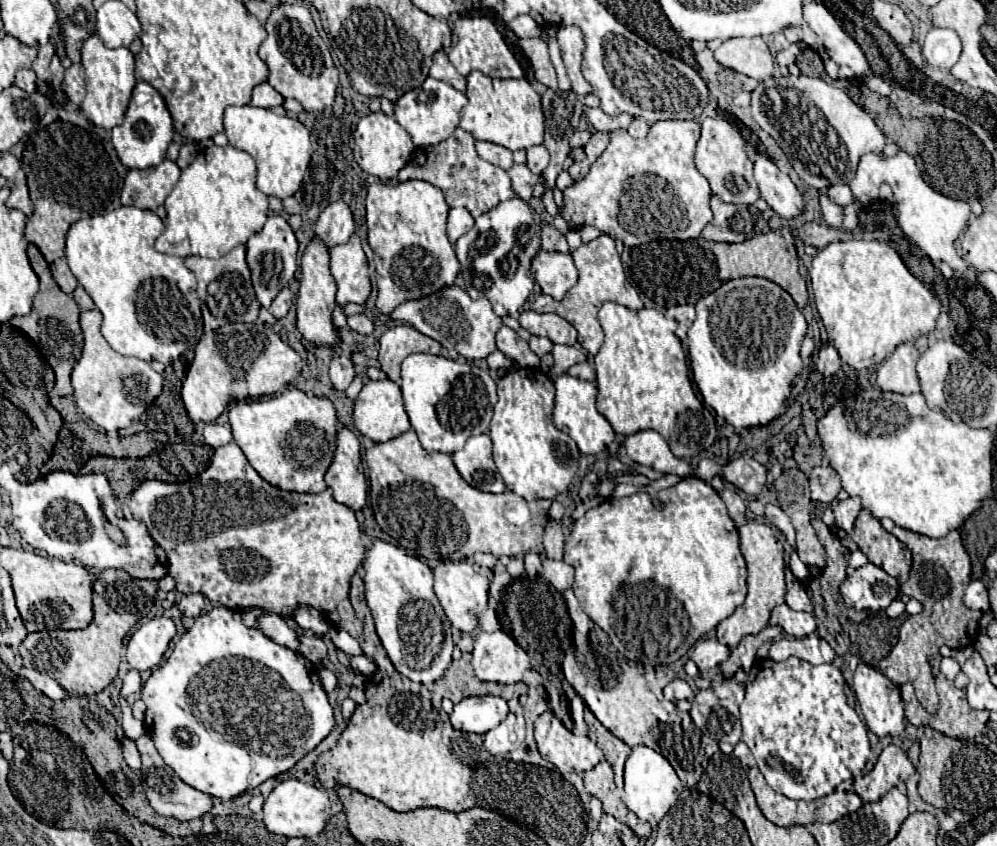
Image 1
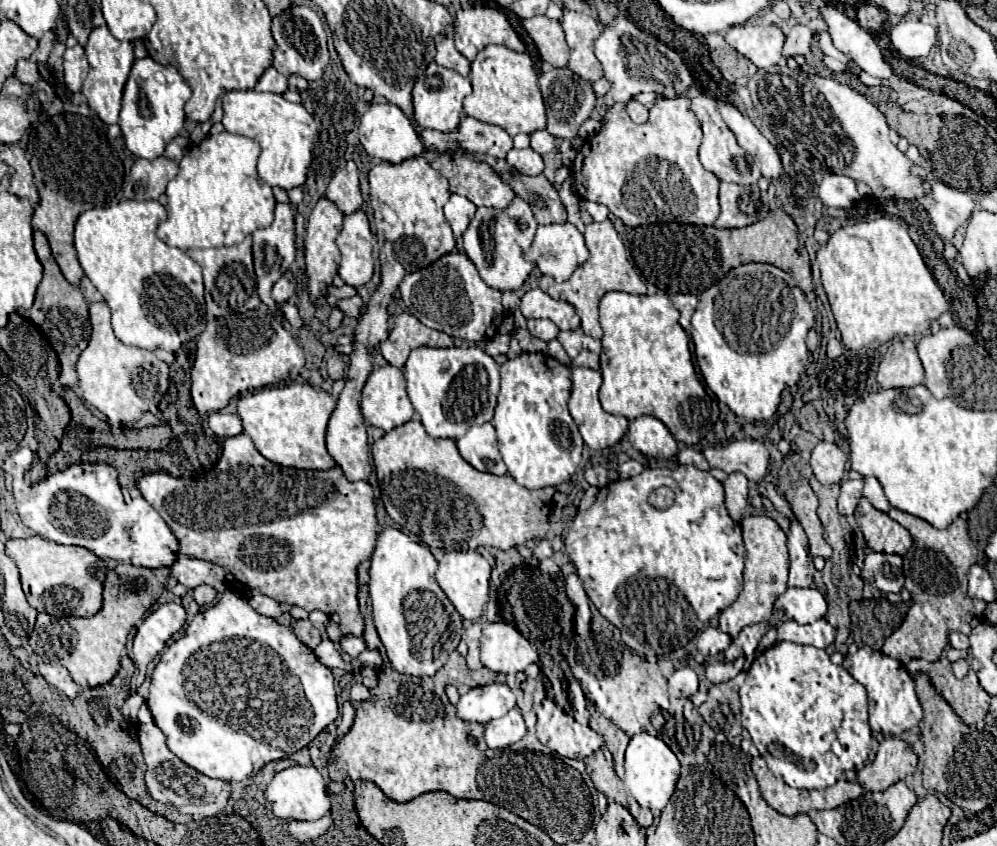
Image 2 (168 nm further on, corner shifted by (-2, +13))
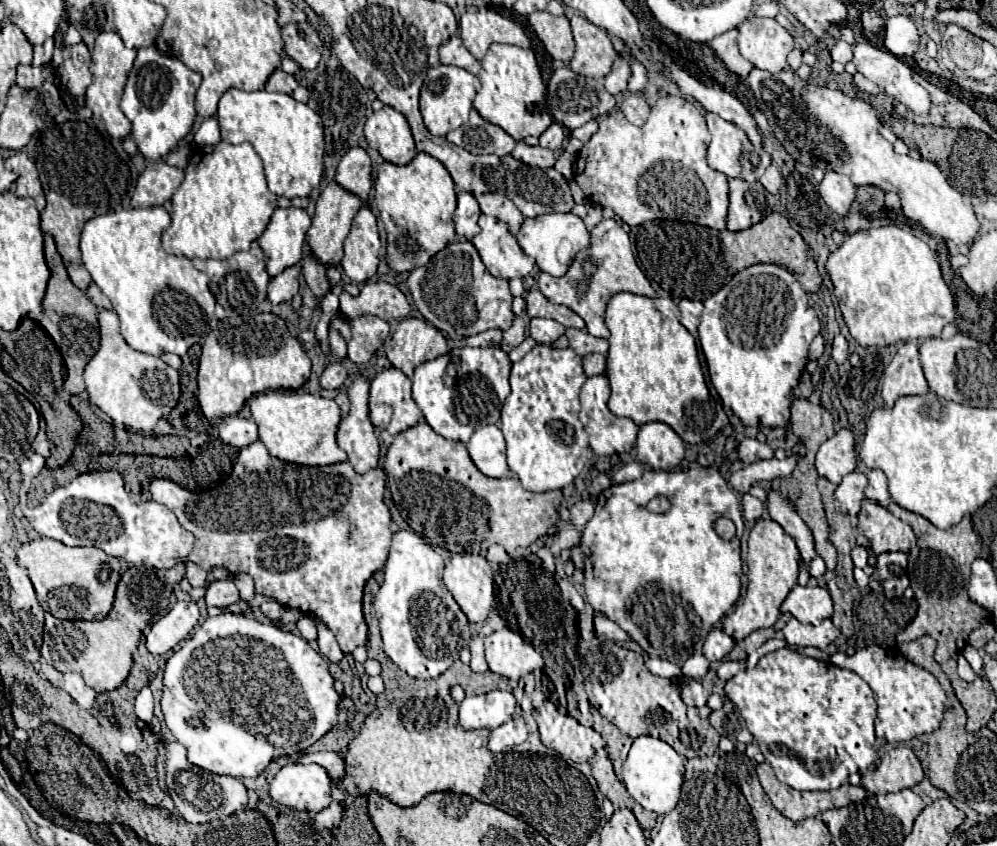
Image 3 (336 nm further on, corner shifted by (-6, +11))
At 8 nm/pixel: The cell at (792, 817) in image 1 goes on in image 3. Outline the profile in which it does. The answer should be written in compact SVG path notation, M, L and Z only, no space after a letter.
M764 760L756 767L758 779L770 797L772 805L788 819L802 821L806 817L818 815L826 809L844 807L848 803L864 799L866 791L862 787L854 787L850 783L834 789L834 791L796 791L784 783L780 783L772 771L772 767Z

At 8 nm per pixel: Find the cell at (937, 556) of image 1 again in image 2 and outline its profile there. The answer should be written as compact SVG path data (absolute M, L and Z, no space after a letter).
M890 509L888 515L904 525L914 539L914 553L912 557L908 557L910 561L906 577L906 589L910 591L914 603L900 629L886 637L882 651L900 663L908 663L914 657L936 661L948 647L950 631L970 635L970 631L980 623L976 603L966 593L966 573L970 565L976 563L976 547L968 537L966 521L962 521L960 517L948 529L940 531L924 519L918 519L900 509Z

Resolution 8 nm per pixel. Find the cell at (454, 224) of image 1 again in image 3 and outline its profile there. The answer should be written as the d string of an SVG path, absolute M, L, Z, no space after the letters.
M460 191L458 193L458 207L454 211L454 225L456 225L458 237L472 239L480 231L478 217L480 217L480 207L478 207L474 195Z

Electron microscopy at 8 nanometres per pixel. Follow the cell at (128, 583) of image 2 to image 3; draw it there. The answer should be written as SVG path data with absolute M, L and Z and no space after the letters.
M178 563L172 569L130 567L122 573L112 611L104 619L62 621L48 612L45 613L42 645L44 649L48 649L48 657L44 655L43 658L63 675L80 673L86 685L98 693L120 687L132 667L132 653L138 649L142 627L146 627L156 615L160 615L160 611L168 607L174 583L178 583L182 577L184 577L184 563Z

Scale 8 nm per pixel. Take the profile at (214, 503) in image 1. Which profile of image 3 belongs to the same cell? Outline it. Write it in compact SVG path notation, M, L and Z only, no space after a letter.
M254 441L248 447L238 449L238 459L234 463L232 473L222 483L218 483L218 485L214 485L214 487L206 489L206 491L188 491L188 489L180 487L178 483L170 481L170 479L154 479L148 489L150 489L152 499L162 503L162 505L166 505L176 515L180 525L184 529L188 529L196 537L194 549L188 555L190 561L194 561L196 565L200 565L206 571L210 571L214 567L224 567L232 575L248 573L254 579L258 595L272 597L278 603L282 603L284 607L298 607L304 613L310 613L310 615L316 615L316 617L324 619L324 623L336 635L340 649L344 653L352 653L358 645L366 645L366 631L368 631L368 627L366 627L366 621L364 621L364 615L362 615L362 589L364 589L366 581L374 575L374 571L378 571L386 563L388 549L390 549L390 539L392 539L390 511L384 505L384 485L386 485L386 475L384 475L382 469L372 469L372 471L368 471L364 475L358 475L358 473L354 473L352 465L348 461L336 463L336 465L326 465L326 467L302 467L302 465L286 463L286 461L280 461L280 459L272 457L266 451L262 441Z

